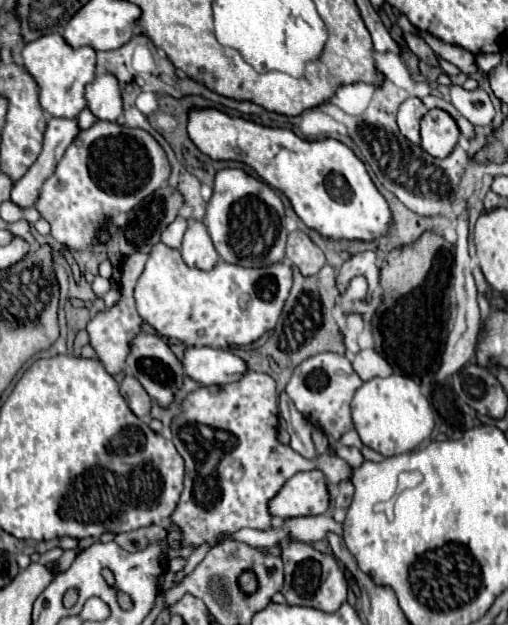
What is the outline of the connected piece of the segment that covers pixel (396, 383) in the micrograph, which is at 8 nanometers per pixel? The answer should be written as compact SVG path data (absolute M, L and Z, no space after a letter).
M404 375L376 377L366 381L352 399L352 419L362 443L384 457L394 457L408 453L430 439L434 429L434 417L428 399L422 395L420 387Z

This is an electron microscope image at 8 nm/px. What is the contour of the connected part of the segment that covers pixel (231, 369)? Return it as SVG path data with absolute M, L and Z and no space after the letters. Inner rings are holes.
M190 347L180 361L184 373L202 385L226 385L238 381L246 371L238 355L212 347Z

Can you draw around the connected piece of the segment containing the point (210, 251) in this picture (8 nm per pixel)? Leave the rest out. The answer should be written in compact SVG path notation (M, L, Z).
M198 219L190 221L190 225L184 233L180 253L188 265L198 267L198 269L212 269L212 265L216 265L216 261L220 261L214 245L212 245L212 239L206 231L206 225Z

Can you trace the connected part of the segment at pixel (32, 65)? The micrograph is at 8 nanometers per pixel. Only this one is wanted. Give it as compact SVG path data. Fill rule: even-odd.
M58 33L42 35L36 41L24 43L22 65L40 85L40 107L52 117L74 119L86 107L84 87L94 79L96 71L96 51L94 49L72 49L64 45L64 39Z

